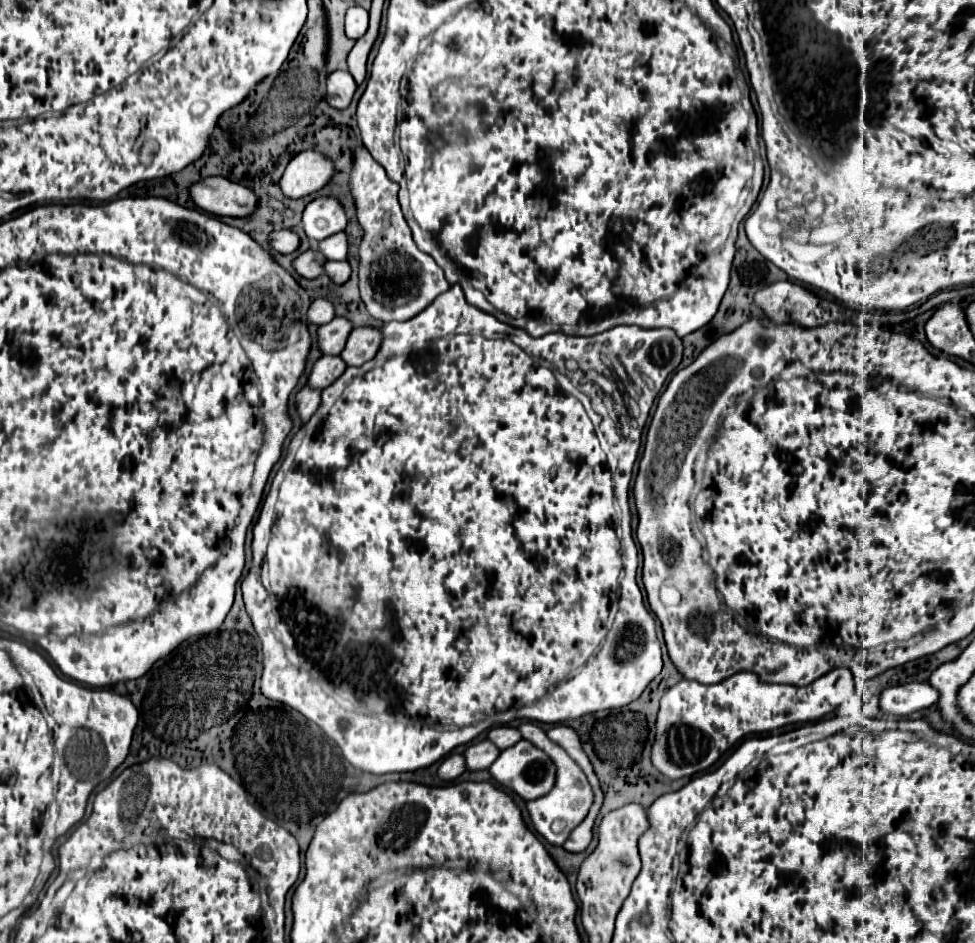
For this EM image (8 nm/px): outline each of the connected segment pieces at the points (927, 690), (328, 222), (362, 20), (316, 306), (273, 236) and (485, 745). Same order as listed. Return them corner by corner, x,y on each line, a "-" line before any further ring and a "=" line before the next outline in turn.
911,682
885,688
879,696
879,708
891,716
907,716
929,708
939,700
939,694
929,682
=
315,198
303,210
303,230
307,238
319,242
331,234
343,232
347,226
347,216
335,198
=
361,6
349,8
345,16
345,34
353,40
361,38
367,32
367,20
369,20
369,14
365,8
=
317,298
311,302
309,310
307,310
307,320
311,324
327,324
335,318
335,312
333,312
333,304
329,300
323,300
323,298
=
277,230
269,234
269,246
279,254
291,254
299,246
299,236
291,230
=
483,740
471,744
463,756
465,756
467,770
487,770
499,756
499,750
489,740

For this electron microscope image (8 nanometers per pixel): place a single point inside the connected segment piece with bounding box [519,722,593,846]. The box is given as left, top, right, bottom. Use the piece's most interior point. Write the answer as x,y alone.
569,801

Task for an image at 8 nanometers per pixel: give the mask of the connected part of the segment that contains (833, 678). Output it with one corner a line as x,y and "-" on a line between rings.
835,668
809,686
769,684
755,672
737,672
711,686
683,678
661,698
655,722
655,742
651,746
653,766
669,780
693,776
695,772
707,770
737,740
785,724
819,720
853,696
853,692
855,684
849,668

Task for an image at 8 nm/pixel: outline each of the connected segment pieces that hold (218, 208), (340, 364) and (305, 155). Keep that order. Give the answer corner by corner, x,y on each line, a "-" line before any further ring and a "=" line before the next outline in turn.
207,176
189,186
189,196
197,208
213,216
247,216
257,206
257,196
223,176
=
321,356
307,378
307,386
311,390
325,390
345,372
345,368
347,364
339,356
=
313,150
299,152
285,168
279,188
287,198
303,198
321,190
333,176
333,162

